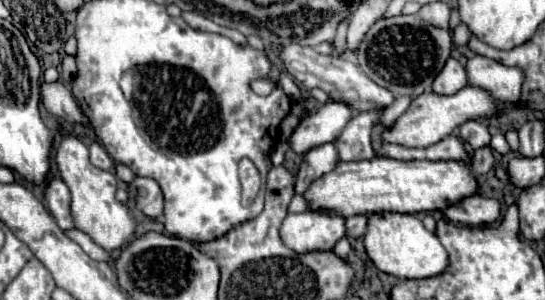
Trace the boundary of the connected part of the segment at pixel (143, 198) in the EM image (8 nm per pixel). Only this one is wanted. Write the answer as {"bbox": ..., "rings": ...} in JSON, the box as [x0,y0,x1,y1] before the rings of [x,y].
{"bbox":[132,175,164,219],"rings":[[[138,175],[134,177],[132,185],[136,189],[136,197],[134,197],[136,207],[144,215],[148,215],[152,219],[160,217],[162,215],[162,207],[164,207],[164,197],[162,197],[160,185],[154,179],[150,179],[150,177],[138,177]]]}

